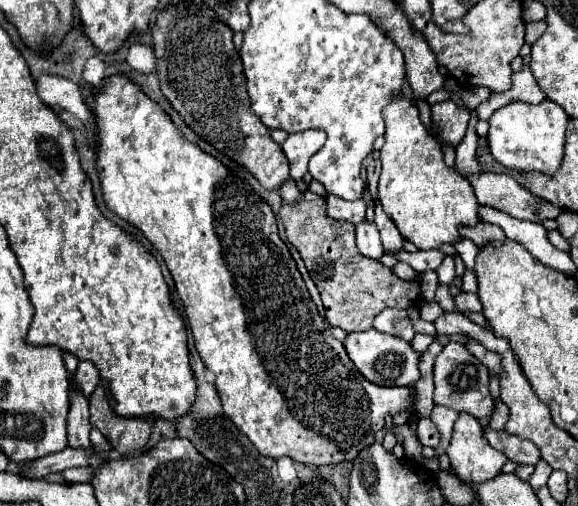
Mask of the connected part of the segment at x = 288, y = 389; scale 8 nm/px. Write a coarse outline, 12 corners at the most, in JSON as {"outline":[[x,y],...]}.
{"outline":[[119,75],[105,203],[167,263],[225,415],[353,461],[415,401],[327,331],[271,207]]}

